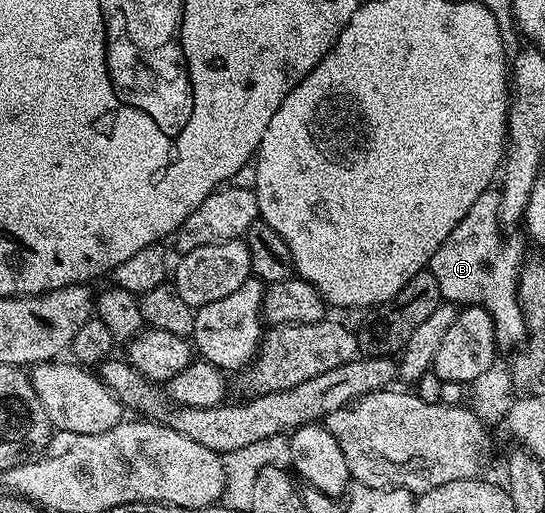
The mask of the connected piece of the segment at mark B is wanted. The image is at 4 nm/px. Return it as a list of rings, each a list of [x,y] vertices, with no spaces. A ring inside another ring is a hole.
[[[494,189],[486,190],[481,196],[477,196],[477,201],[473,203],[473,208],[465,212],[465,220],[445,236],[445,244],[437,248],[431,257],[430,271],[433,276],[437,276],[437,284],[441,288],[444,299],[451,304],[470,304],[473,306],[483,306],[485,312],[493,320],[495,329],[495,344],[500,351],[511,350],[515,346],[515,341],[525,334],[525,319],[521,313],[521,307],[517,301],[517,283],[519,281],[519,267],[524,261],[523,246],[517,239],[511,238],[508,242],[503,242],[499,225],[499,195]]]

